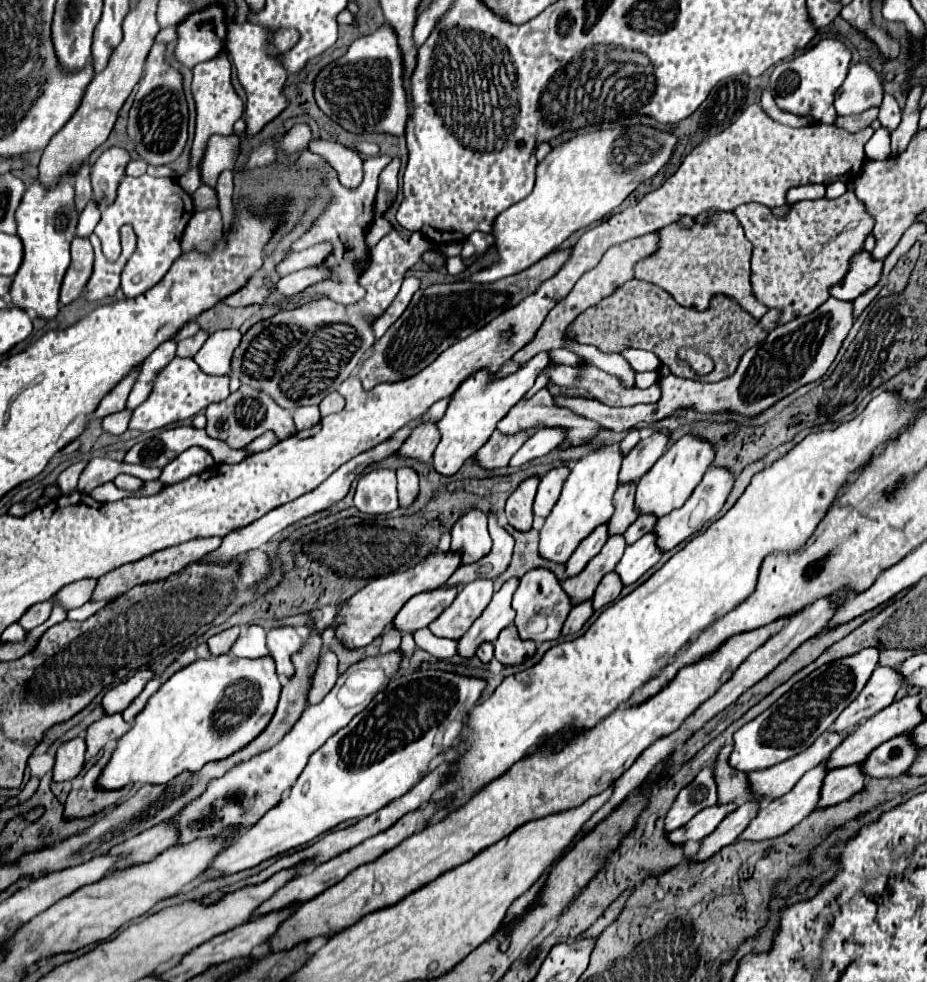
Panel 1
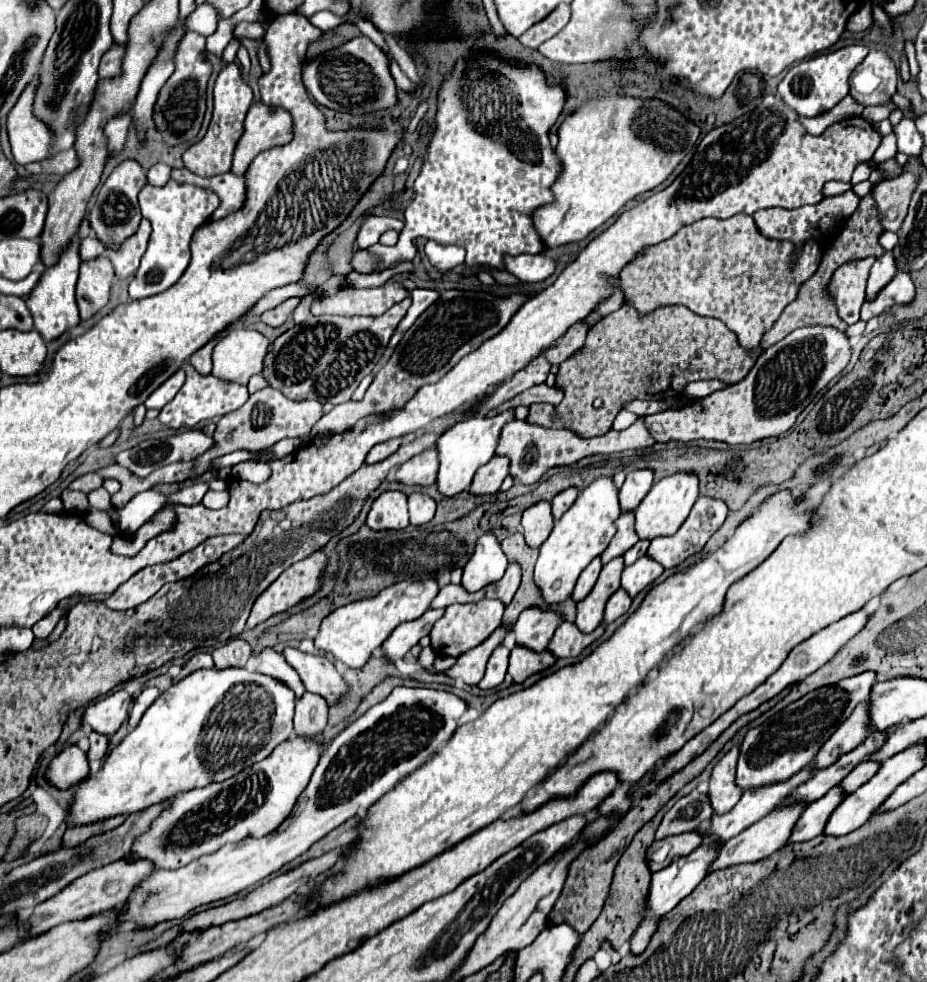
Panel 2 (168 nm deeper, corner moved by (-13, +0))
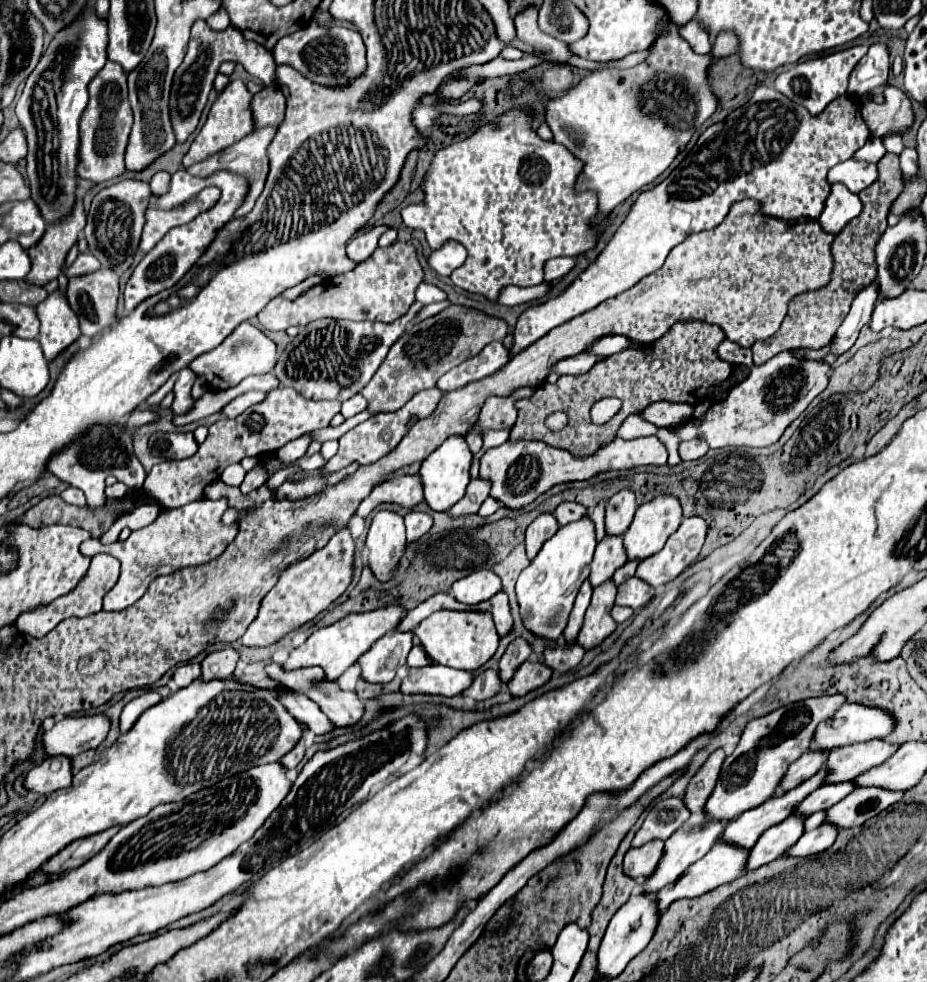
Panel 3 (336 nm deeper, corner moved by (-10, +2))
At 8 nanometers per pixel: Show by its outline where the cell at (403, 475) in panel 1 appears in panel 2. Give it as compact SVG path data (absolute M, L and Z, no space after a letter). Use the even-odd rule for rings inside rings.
M413 493L409 495L409 517L411 517L411 525L419 527L425 525L433 519L435 515L435 501L425 495L425 493Z

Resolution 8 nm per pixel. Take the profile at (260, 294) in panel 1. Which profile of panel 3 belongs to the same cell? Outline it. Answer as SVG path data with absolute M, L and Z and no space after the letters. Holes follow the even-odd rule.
M396 241L386 249L376 249L354 271L334 275L314 285L294 301L276 297L260 313L258 319L268 331L286 331L290 325L306 325L310 321L332 317L352 321L384 321L390 323L404 315L414 303L414 289L422 281L422 267L416 259L416 251L410 243Z

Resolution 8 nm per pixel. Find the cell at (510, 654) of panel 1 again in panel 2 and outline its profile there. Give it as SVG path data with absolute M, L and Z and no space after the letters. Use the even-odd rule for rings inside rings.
M517 645L509 657L509 675L513 677L513 683L523 683L527 677L551 667L553 663L555 657L549 651L529 653L529 649L521 649Z

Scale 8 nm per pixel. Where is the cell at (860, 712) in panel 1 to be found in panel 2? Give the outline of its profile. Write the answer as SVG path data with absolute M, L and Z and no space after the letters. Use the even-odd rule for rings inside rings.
M861 703L847 721L843 721L837 731L823 743L823 747L817 751L815 759L811 761L813 771L825 769L827 765L835 763L841 755L853 751L861 739L869 733L869 729L865 729L865 703Z

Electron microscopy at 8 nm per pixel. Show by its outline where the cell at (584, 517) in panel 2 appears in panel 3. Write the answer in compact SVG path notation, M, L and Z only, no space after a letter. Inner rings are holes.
M590 513L574 523L562 525L554 537L550 537L532 563L520 573L516 581L516 597L520 603L520 615L524 625L546 639L558 639L566 627L572 603L584 579L590 573L590 559L594 557L596 529Z

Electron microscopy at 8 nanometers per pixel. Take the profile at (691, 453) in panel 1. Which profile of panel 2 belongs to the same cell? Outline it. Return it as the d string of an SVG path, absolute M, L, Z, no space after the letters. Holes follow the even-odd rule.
M677 473L677 475L665 477L659 483L655 483L635 511L635 533L637 533L637 537L651 541L655 537L675 535L677 529L685 523L693 503L697 501L697 493L699 493L697 485L699 485L697 475L691 475L691 473Z

